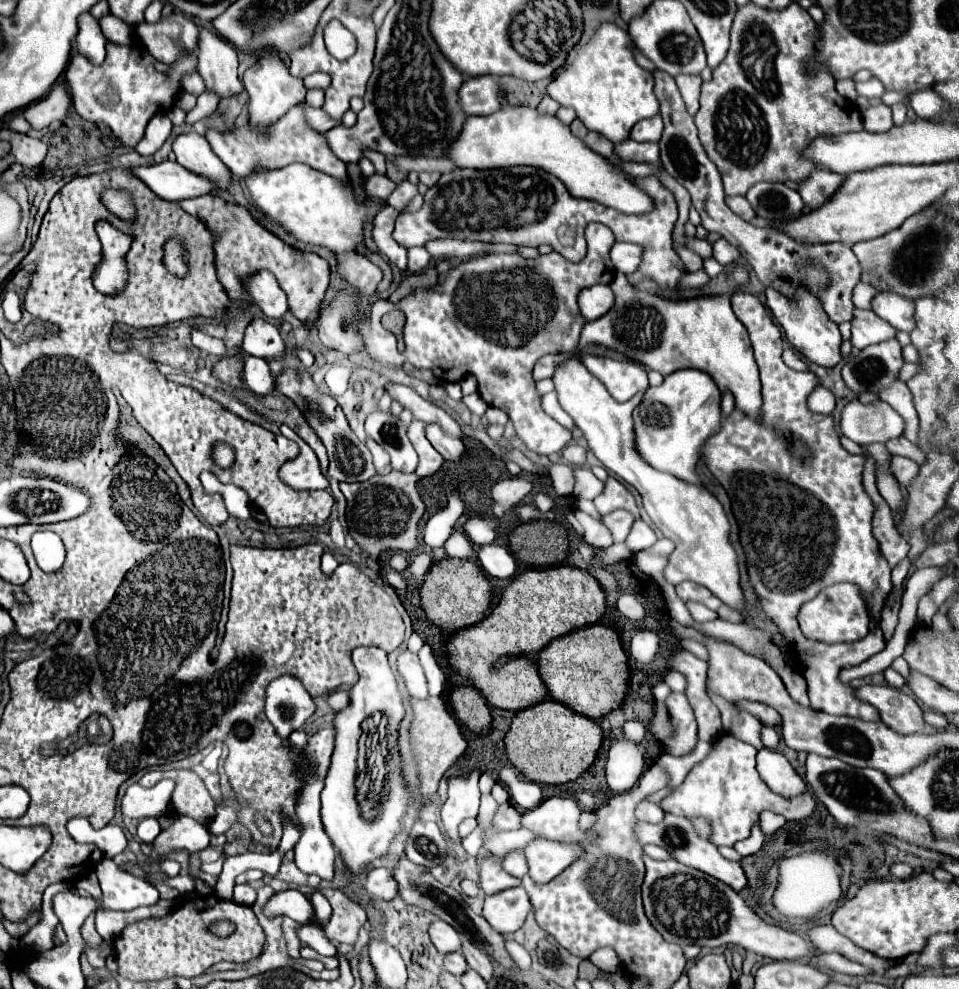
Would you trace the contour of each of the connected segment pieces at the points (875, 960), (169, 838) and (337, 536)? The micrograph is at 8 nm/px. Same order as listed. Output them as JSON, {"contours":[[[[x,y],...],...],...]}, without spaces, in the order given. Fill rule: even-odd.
{"contours":[[[[819,925],[819,927],[813,927],[809,931],[809,939],[813,941],[813,945],[823,951],[823,953],[829,953],[829,951],[837,951],[853,961],[859,961],[867,967],[871,967],[875,973],[885,973],[893,963],[889,963],[887,959],[881,959],[881,957],[875,957],[873,953],[857,947],[853,941],[849,941],[847,937],[843,937],[841,933],[837,933],[831,925]]],[[[179,817],[173,823],[173,827],[162,831],[154,840],[149,863],[158,862],[173,849],[175,851],[185,849],[189,853],[199,853],[201,849],[209,847],[209,837],[211,837],[211,833],[203,823],[199,823],[191,817]]],[[[331,519],[331,539],[333,539],[333,543],[339,547],[339,549],[343,549],[345,547],[345,535],[343,535],[343,529],[341,529],[341,523],[337,521],[337,519]]]]}

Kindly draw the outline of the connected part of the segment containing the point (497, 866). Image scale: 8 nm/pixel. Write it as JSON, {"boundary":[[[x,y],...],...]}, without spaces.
{"boundary":[[[481,857],[479,859],[479,879],[481,879],[481,889],[489,893],[497,893],[501,889],[509,889],[513,885],[521,885],[521,879],[509,875],[499,859],[493,857]]]}

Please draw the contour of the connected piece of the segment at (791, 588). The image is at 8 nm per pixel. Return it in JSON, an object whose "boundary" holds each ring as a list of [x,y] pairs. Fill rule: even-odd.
{"boundary":[[[735,291],[733,313],[747,327],[759,365],[763,395],[761,417],[753,421],[753,417],[745,417],[743,411],[733,409],[729,417],[723,417],[719,433],[703,443],[701,459],[731,499],[733,515],[739,523],[739,541],[745,551],[749,583],[757,593],[759,605],[777,625],[787,645],[793,643],[795,649],[789,649],[797,655],[807,655],[799,671],[807,681],[811,707],[829,715],[877,721],[879,713],[871,705],[849,697],[851,687],[839,681],[841,669],[859,665],[885,647],[879,643],[879,621],[885,597],[891,593],[891,567],[871,533],[875,503],[863,487],[865,457],[851,455],[841,447],[831,415],[809,411],[807,397],[819,385],[819,379],[815,373],[799,373],[783,363],[781,331],[757,295]],[[785,437],[803,441],[809,455],[795,459]],[[839,581],[859,585],[861,593],[869,597],[869,637],[855,643],[833,645],[809,641],[797,625],[797,611],[823,587]]]}

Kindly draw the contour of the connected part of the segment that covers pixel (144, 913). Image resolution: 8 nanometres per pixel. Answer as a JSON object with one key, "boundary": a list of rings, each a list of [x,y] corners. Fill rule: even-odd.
{"boundary":[[[160,899],[157,905],[153,907],[139,907],[135,911],[109,911],[109,909],[99,909],[95,913],[95,927],[99,935],[103,935],[105,941],[113,941],[121,935],[121,931],[131,925],[137,923],[141,919],[149,919],[149,917],[163,917],[169,915],[173,909],[173,901]]]}

